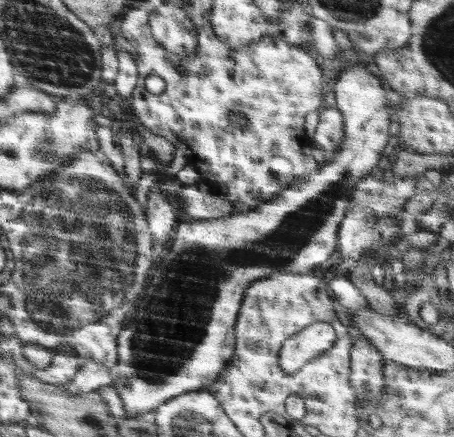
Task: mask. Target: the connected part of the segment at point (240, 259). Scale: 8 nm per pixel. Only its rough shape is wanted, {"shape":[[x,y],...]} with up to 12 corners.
{"shape":[[364,67],[344,140],[260,207],[177,226],[117,338],[126,417],[216,381],[252,283],[336,259],[390,143]]}

